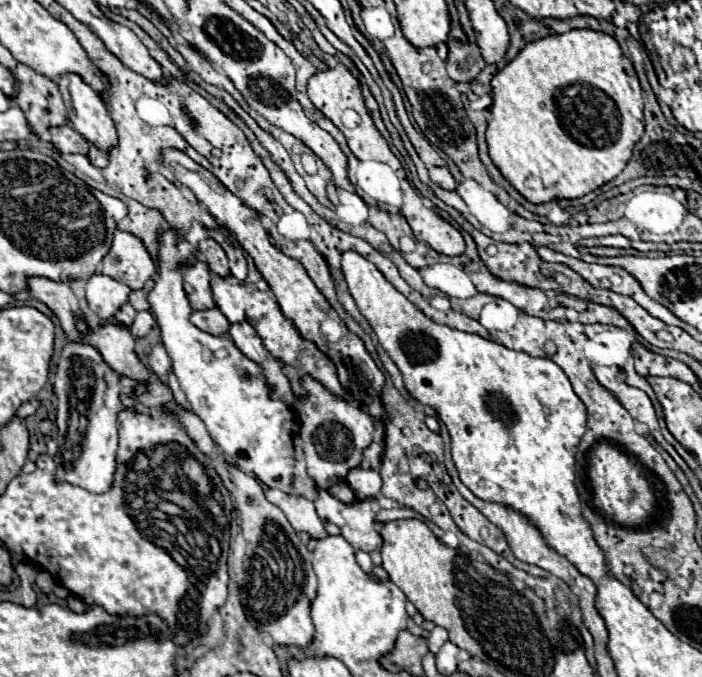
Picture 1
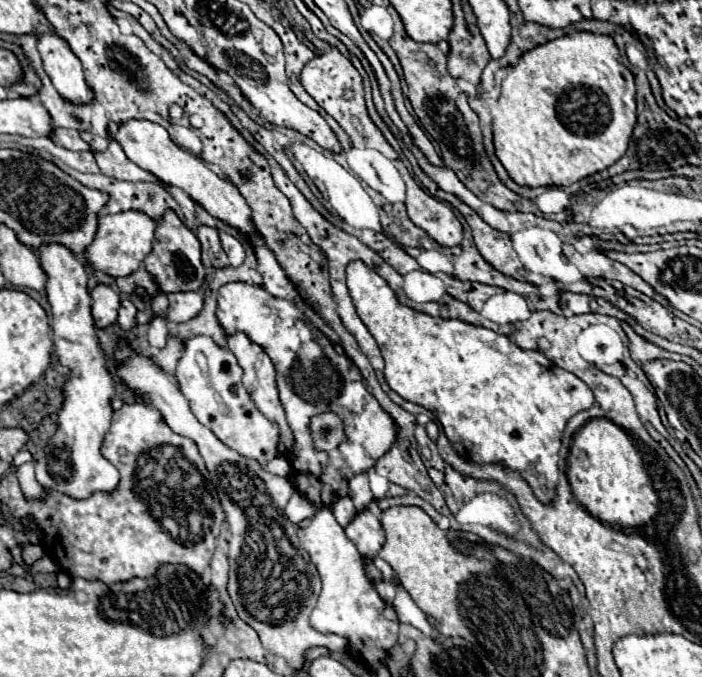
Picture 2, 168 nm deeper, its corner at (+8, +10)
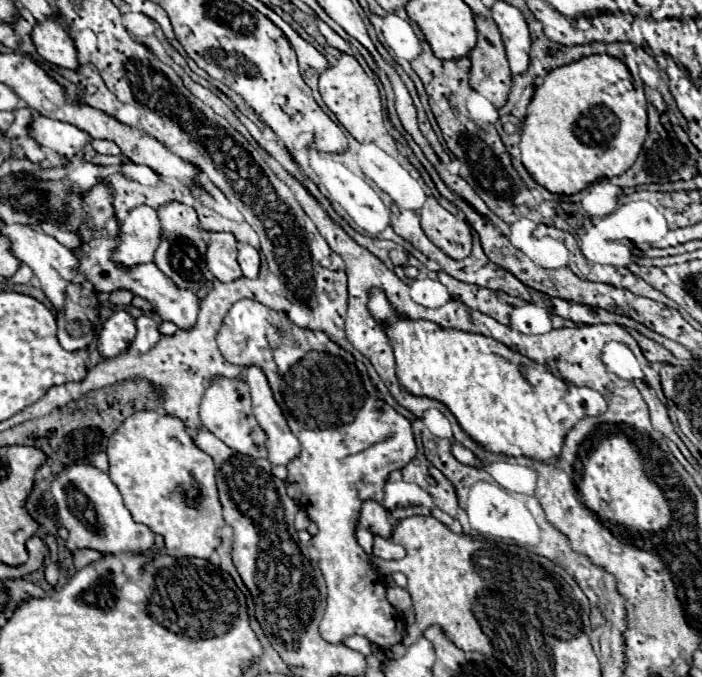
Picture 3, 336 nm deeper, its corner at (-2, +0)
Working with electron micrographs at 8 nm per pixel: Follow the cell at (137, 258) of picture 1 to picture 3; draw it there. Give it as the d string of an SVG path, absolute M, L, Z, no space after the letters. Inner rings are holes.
M138 206L124 222L120 222L120 244L112 250L110 258L118 266L132 268L144 262L154 262L154 252L160 244L160 220L154 208Z

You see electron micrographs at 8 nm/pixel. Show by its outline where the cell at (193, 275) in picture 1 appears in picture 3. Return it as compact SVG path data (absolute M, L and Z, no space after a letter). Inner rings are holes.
M170 202L158 208L158 218L162 222L162 242L156 250L156 266L172 280L176 286L192 292L200 292L206 288L214 276L206 268L206 244L202 240L200 228L198 228L198 216L194 208L184 206L180 202Z

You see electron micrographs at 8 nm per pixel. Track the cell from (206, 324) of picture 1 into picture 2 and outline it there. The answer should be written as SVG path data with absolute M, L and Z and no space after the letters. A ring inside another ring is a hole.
M174 292L174 294L166 294L168 298L168 310L166 310L166 320L178 324L178 322L186 322L194 316L198 316L198 312L202 310L202 292Z

